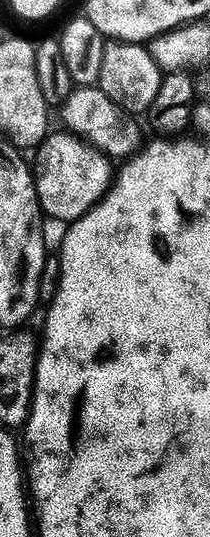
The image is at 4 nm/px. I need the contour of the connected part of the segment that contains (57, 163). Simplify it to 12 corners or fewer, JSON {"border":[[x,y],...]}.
{"border":[[53,133],[35,182],[42,212],[72,225],[115,183],[110,156]]}

